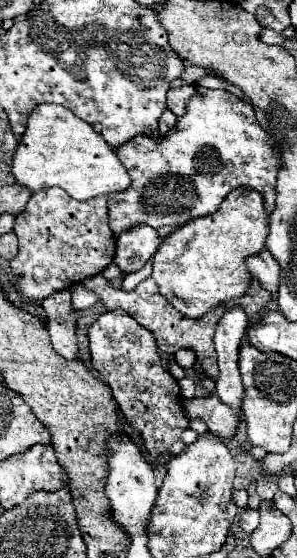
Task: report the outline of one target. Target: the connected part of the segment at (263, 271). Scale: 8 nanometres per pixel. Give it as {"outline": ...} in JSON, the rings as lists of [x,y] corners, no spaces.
{"outline":[[[266,248],[260,250],[258,254],[252,254],[250,258],[246,258],[246,268],[250,270],[252,278],[256,278],[262,284],[262,288],[266,288],[272,294],[278,290],[280,266]]]}

